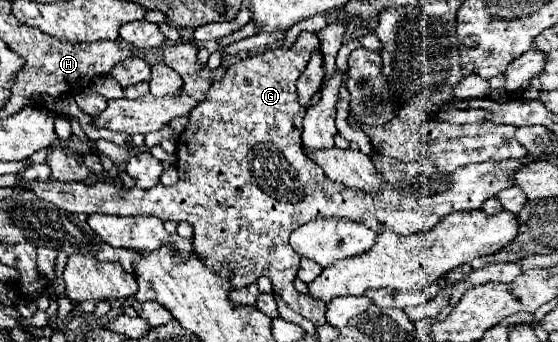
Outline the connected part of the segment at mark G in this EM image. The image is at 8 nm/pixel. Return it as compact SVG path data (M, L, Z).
M302 32L294 48L284 50L268 50L258 56L242 58L226 68L226 74L216 80L202 104L192 108L190 122L186 124L184 132L178 138L178 184L166 188L162 184L142 190L138 186L134 188L118 188L112 182L58 182L58 180L34 180L28 182L20 178L16 188L24 188L34 192L38 198L48 200L56 204L58 208L64 208L72 214L116 214L116 216L156 216L162 222L166 220L186 220L194 226L194 250L204 258L206 264L212 268L220 268L222 264L230 266L232 270L232 284L234 288L244 288L252 282L256 282L260 276L270 278L274 292L300 316L310 320L314 326L324 324L324 312L326 304L320 304L320 300L312 300L310 296L300 294L294 288L296 272L300 266L300 256L292 250L288 244L290 234L314 220L314 218L348 218L354 222L360 222L374 232L396 232L402 236L428 230L436 226L444 216L456 210L474 210L484 204L490 196L498 194L504 188L512 186L512 172L520 168L520 164L528 164L528 160L538 162L540 156L526 154L524 160L504 160L504 162L482 162L482 164L470 164L464 166L452 174L440 174L436 170L436 164L430 160L422 160L422 208L416 208L414 200L410 206L410 200L404 198L404 190L398 196L398 190L392 182L388 182L388 164L384 164L384 188L380 192L360 192L354 188L346 188L340 182L332 182L324 176L324 172L302 154L300 136L302 136L302 118L304 108L298 102L296 94L296 80L302 74L306 62L310 60L310 54L318 46L318 36L314 32Z

